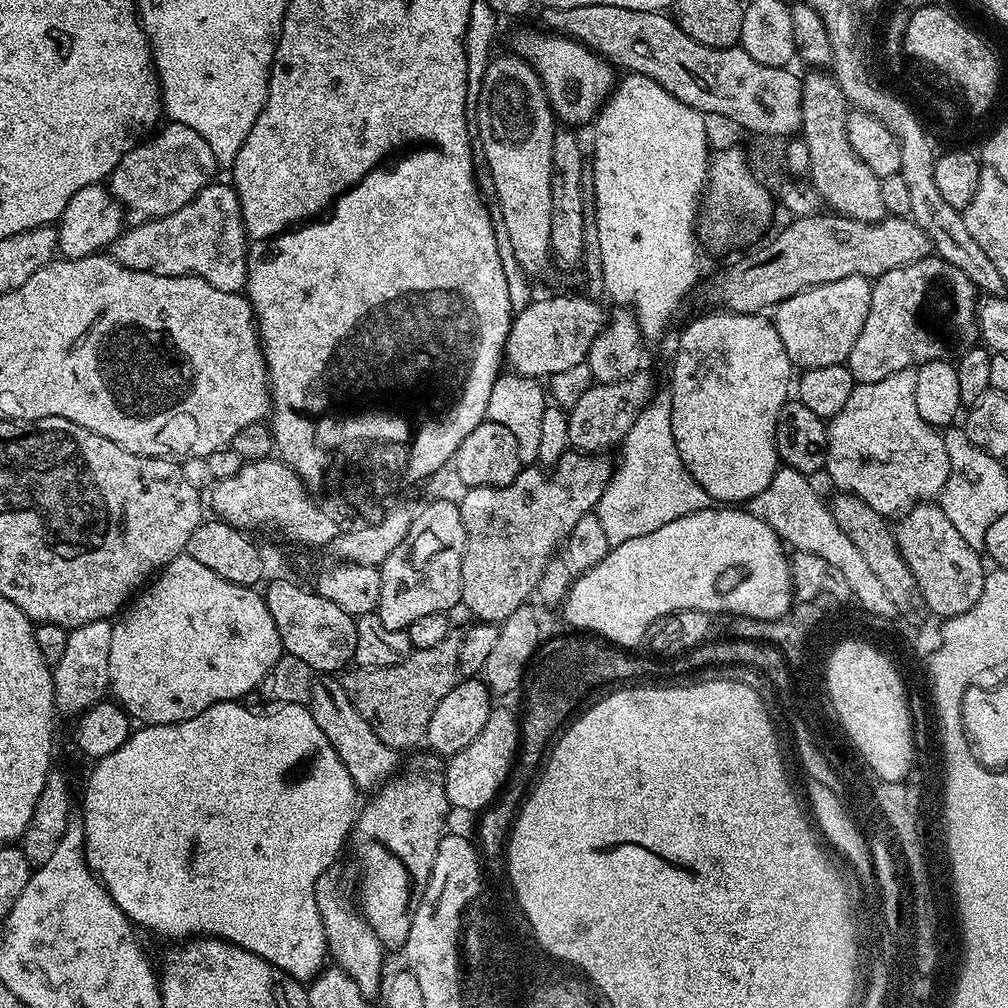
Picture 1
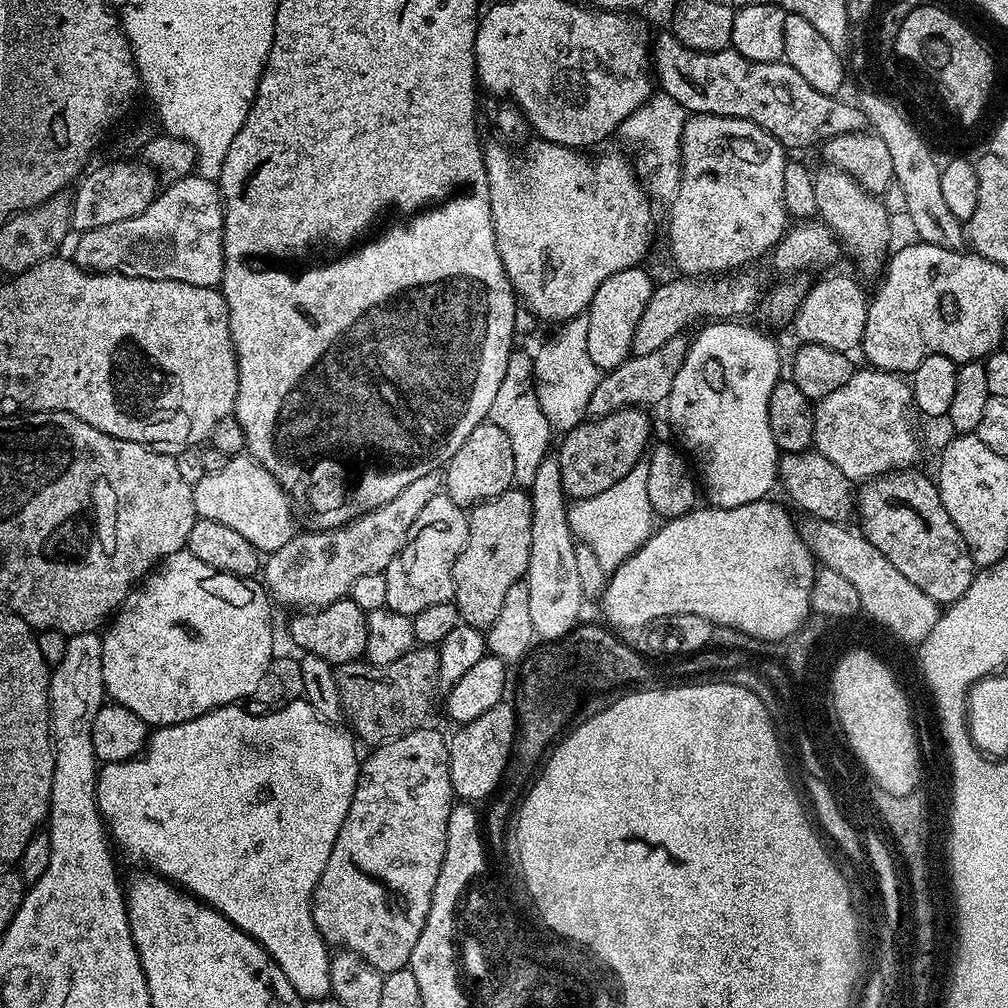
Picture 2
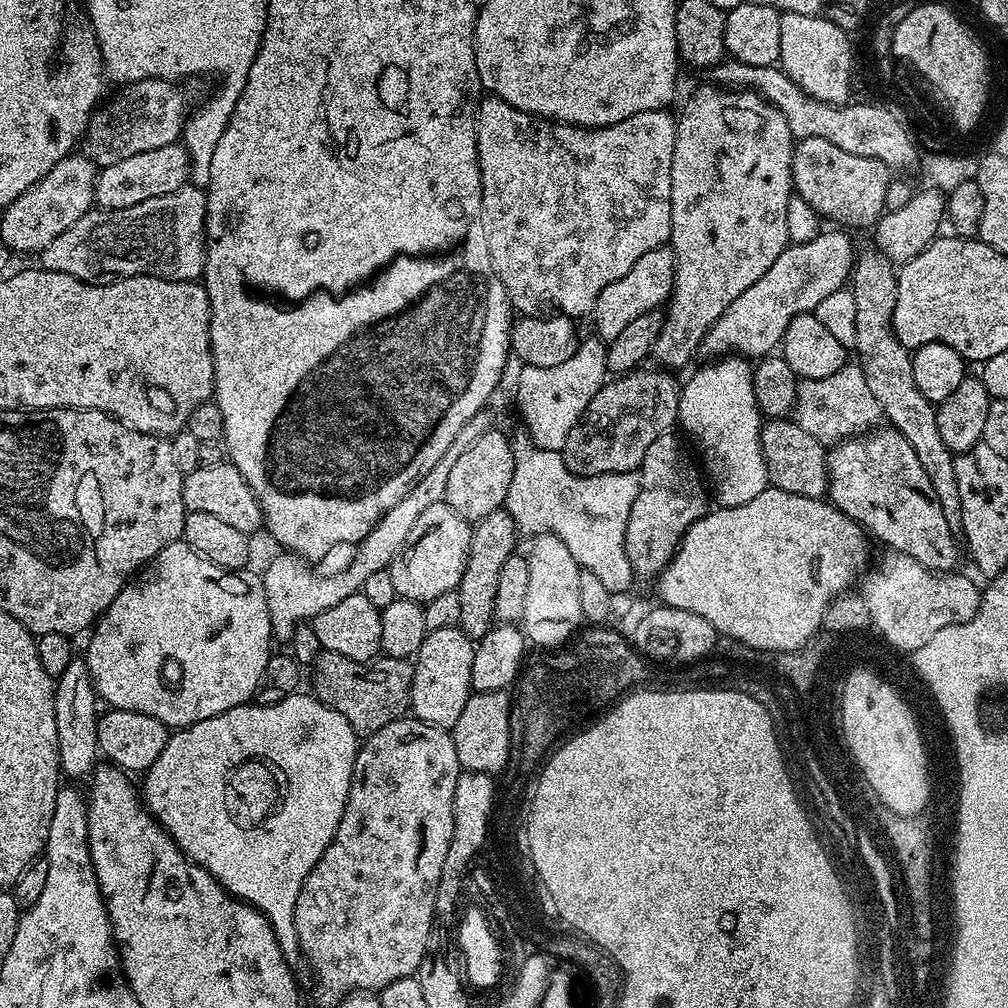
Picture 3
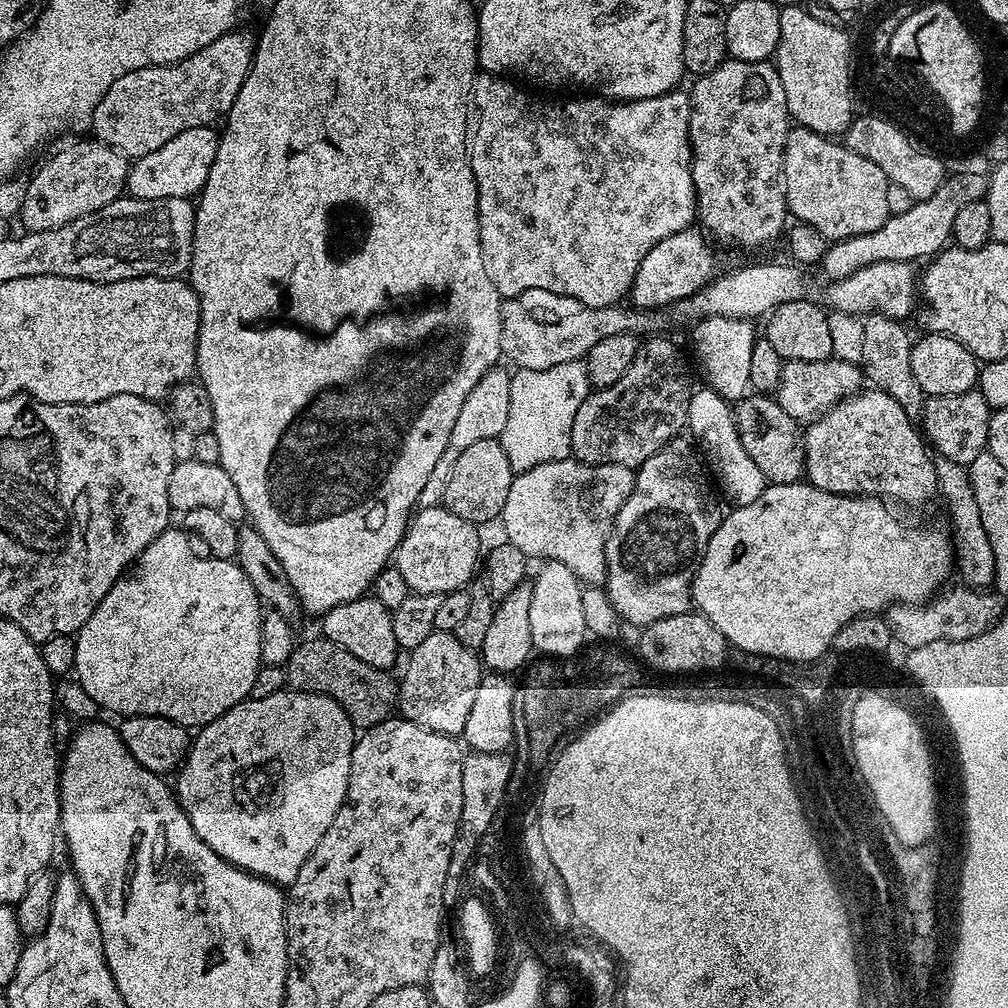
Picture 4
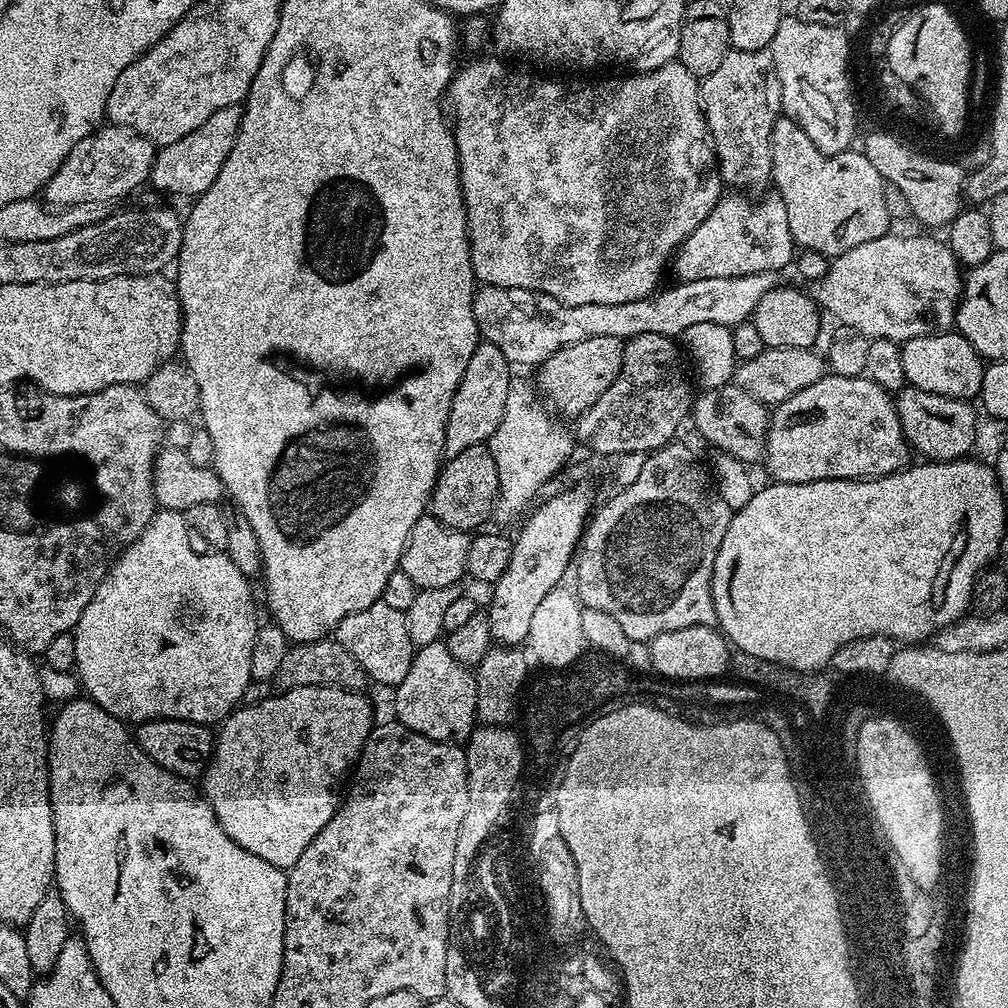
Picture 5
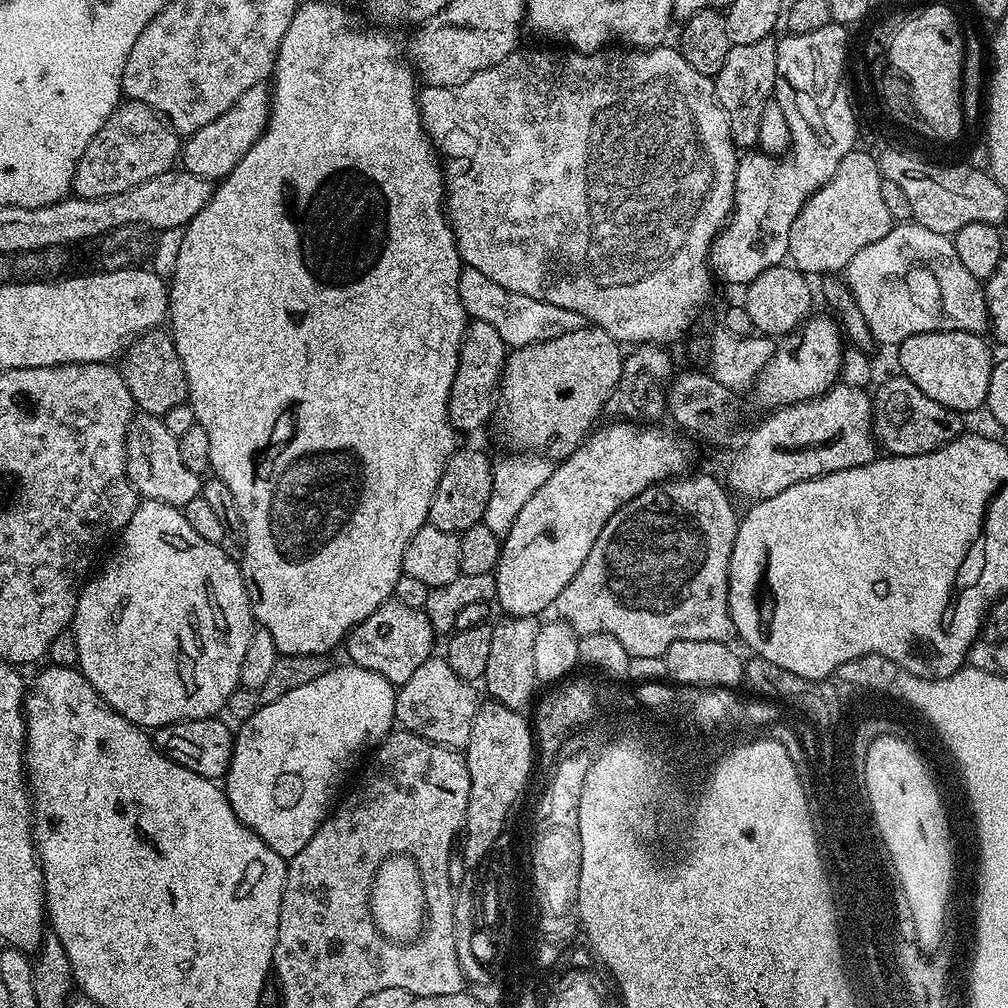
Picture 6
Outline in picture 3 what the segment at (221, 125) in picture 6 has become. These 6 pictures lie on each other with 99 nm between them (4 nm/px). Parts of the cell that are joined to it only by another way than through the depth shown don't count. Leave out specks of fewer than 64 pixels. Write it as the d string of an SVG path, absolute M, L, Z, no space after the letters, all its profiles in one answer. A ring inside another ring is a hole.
M180 142L158 146L158 150L146 150L146 154L122 158L122 162L114 162L99 169L96 177L95 207L100 210L118 210L126 206L138 206L138 202L146 202L150 198L158 198L162 194L170 194L184 187L189 183L191 171L192 163L188 151Z

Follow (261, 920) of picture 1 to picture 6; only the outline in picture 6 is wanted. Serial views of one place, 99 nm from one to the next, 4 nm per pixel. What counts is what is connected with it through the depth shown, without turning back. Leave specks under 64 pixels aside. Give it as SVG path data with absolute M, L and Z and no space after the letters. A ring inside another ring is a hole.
M344 662L341 668L329 667L328 672L314 678L314 682L289 690L274 702L261 703L260 709L235 729L230 766L222 781L234 814L238 814L242 823L254 830L254 834L258 834L258 838L274 850L274 854L285 858L296 856L333 811L332 799L344 775L355 766L360 752L367 748L375 749L393 731L396 693L397 689L389 680L382 678L382 674Z

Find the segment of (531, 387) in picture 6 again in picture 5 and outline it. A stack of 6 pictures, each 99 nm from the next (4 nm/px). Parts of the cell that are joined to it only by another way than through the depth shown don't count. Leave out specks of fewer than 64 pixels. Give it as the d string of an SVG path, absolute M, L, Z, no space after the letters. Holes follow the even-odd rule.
M586 338L586 342L559 348L557 352L550 354L550 358L546 358L544 363L539 365L537 372L540 373L537 374L536 380L534 379L534 384L539 395L545 396L545 398L543 397L545 401L552 400L551 407L561 417L578 418L590 406L594 406L594 402L598 402L598 398L602 398L602 394L606 394L606 390L610 390L614 378L618 378L618 374L622 370L623 357L623 340Z

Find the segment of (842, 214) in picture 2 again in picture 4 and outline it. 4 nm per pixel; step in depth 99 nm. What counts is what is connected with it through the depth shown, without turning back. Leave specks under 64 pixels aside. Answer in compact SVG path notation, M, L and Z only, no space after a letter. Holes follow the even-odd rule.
M873 312L863 317L864 338L862 345L862 358L859 367L863 375L868 376L871 387L879 388L880 391L890 394L902 410L913 418L919 417L924 411L926 399L923 390L918 386L918 378L914 378L914 370L910 366L910 354L914 343L913 337L908 337L905 325L893 316L884 316L881 312ZM936 456L932 461L936 471L936 491L948 507L948 520L952 523L950 539L954 568L960 572L959 583L969 588L991 589L994 585L994 550L990 550L990 538L982 527L982 516L978 514L978 502L974 502L974 490L970 486L968 469L964 464L950 462L950 458Z

